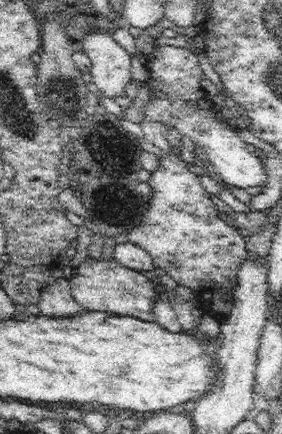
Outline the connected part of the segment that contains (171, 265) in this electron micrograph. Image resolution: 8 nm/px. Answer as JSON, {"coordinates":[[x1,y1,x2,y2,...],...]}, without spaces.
{"coordinates":[[170,150,161,158,157,156,157,161,159,166,148,180,152,188,149,208,126,237,151,255,154,268,165,270,177,285,191,288,205,314,222,322,234,304,232,289,238,264,247,257,246,239,239,235,237,227,222,218,197,174,187,169,179,152]]}

